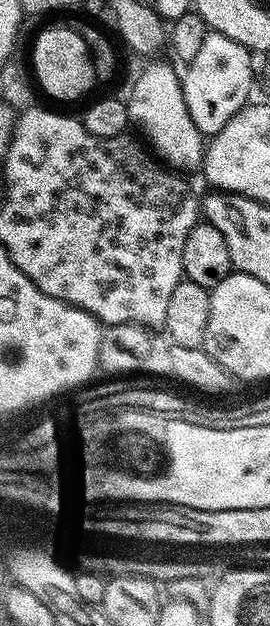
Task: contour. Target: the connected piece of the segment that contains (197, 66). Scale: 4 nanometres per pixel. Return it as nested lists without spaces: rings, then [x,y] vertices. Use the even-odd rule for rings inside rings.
[[[209,32],[202,43],[202,49],[195,54],[194,60],[186,63],[182,70],[180,83],[186,100],[186,108],[190,112],[190,120],[205,136],[217,134],[234,115],[249,101],[248,93],[252,90],[252,58],[253,55],[242,44],[230,40],[230,36],[222,36]]]

